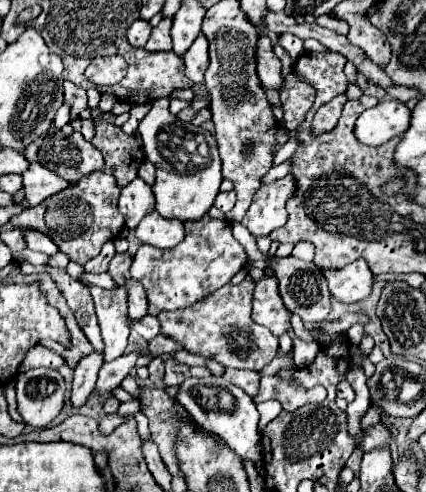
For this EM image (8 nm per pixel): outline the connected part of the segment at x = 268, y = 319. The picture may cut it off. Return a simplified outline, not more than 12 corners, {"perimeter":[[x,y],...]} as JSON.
{"perimeter":[[278,279],[256,281],[252,319],[280,337],[290,331]]}

